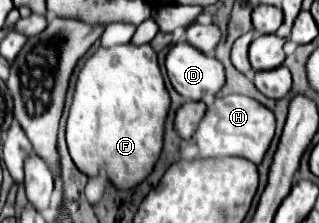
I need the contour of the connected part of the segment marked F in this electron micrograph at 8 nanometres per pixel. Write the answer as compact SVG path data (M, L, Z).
M150 45L100 47L80 69L68 115L66 141L72 161L88 177L106 173L116 189L140 185L162 153L168 109L170 95Z

